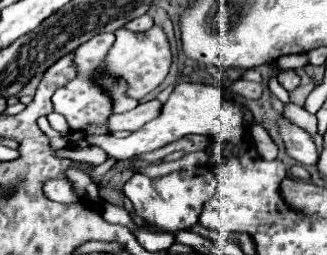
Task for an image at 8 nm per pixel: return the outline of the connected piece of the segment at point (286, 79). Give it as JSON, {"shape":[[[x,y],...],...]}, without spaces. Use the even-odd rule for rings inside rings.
{"shape":[[[282,72],[280,76],[278,76],[278,82],[280,82],[280,86],[284,86],[288,92],[292,92],[292,90],[296,90],[298,88],[298,84],[300,84],[300,76],[296,76],[296,72]]]}

